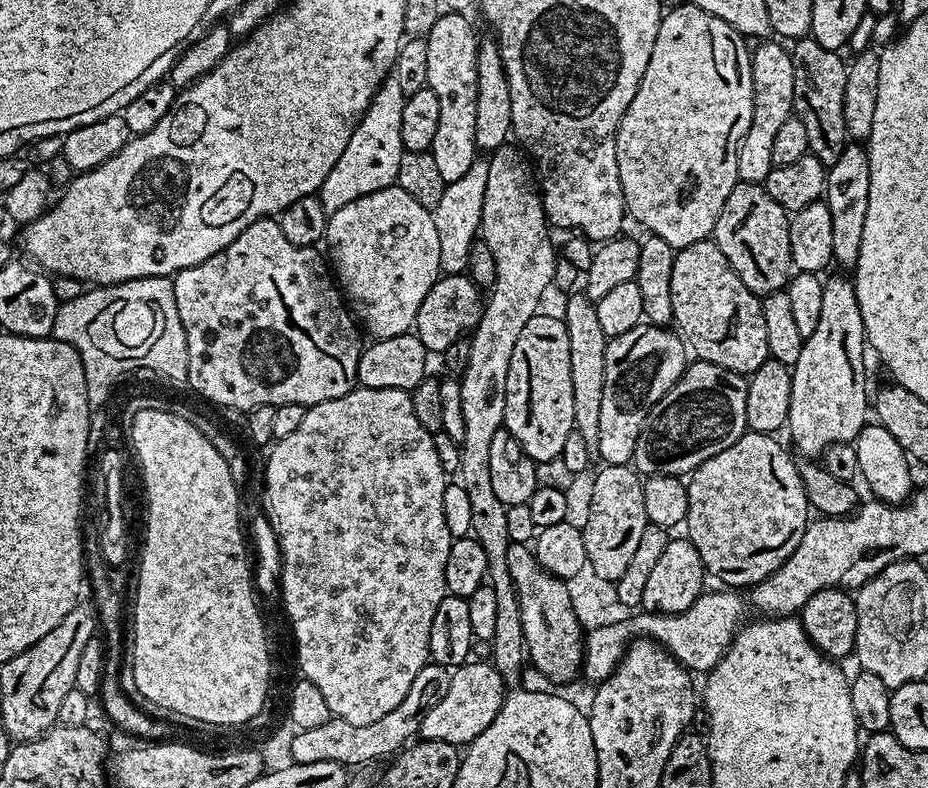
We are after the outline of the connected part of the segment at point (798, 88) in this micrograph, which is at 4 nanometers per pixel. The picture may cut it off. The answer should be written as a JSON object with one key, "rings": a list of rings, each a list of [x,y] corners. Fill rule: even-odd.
{"rings":[[[811,38],[795,41],[790,48],[794,62],[794,115],[802,118],[806,126],[806,134],[810,138],[808,147],[811,155],[818,157],[823,164],[830,166],[842,158],[844,145],[849,143],[848,124],[844,121],[844,95],[848,92],[848,68],[844,65],[843,55],[834,50],[826,50],[826,46],[818,46],[818,42]]]}

